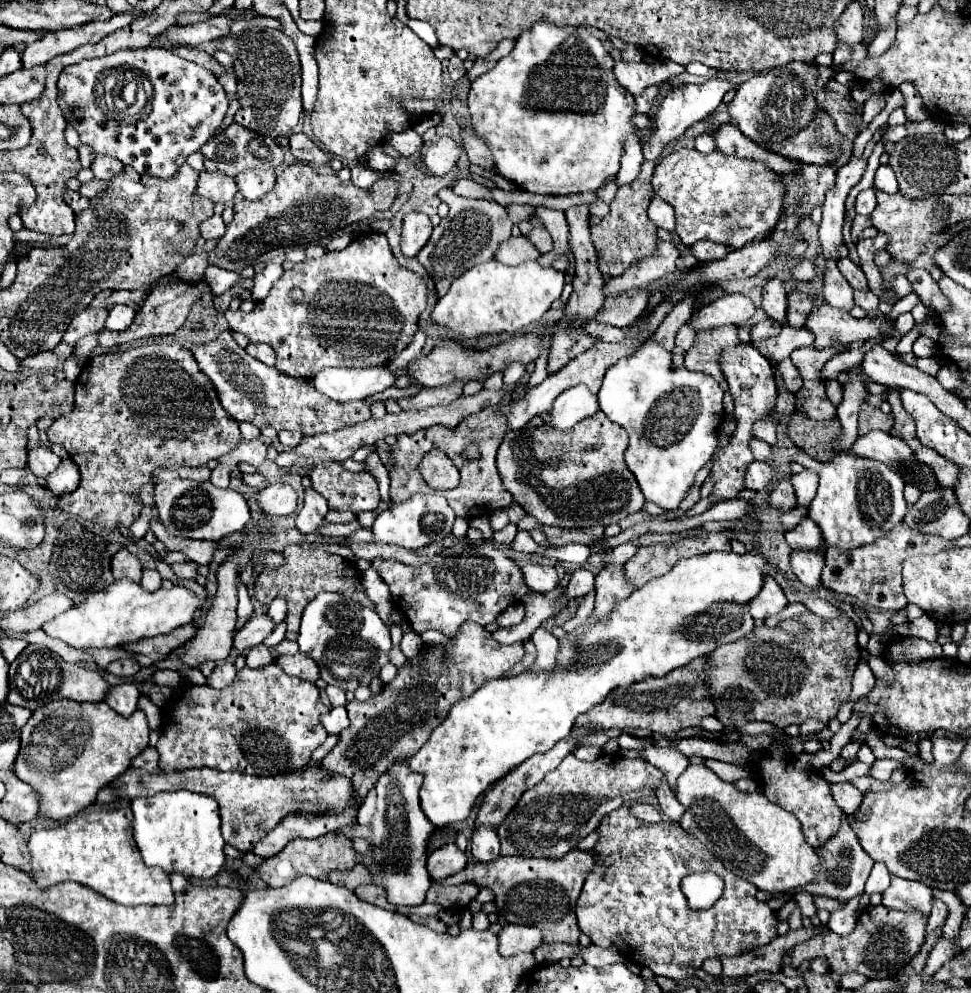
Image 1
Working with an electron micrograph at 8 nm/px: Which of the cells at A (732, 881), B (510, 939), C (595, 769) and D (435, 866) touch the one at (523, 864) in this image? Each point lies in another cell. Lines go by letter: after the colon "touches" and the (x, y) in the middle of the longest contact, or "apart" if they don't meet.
A: touches (581, 890)
B: touches (532, 926)
C: touches (538, 857)
D: touches (453, 874)

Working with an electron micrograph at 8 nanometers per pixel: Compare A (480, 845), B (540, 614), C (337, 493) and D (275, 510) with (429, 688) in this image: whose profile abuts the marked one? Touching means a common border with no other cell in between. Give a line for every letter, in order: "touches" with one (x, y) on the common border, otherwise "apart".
A: apart
B: touches (504, 643)
C: apart
D: apart

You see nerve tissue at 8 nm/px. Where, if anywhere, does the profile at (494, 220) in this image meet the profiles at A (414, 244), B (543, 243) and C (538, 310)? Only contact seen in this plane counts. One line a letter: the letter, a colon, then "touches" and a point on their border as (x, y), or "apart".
A: touches (427, 242)
B: apart
C: touches (462, 274)

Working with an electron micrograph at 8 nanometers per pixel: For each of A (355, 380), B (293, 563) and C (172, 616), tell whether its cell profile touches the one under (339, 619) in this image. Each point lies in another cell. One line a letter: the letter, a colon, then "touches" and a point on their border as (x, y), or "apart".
A: apart
B: touches (332, 592)
C: apart

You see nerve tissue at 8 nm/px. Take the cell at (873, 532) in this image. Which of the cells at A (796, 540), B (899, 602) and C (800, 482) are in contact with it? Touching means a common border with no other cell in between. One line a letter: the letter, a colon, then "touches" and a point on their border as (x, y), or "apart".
A: touches (818, 528)
B: touches (865, 544)
C: touches (817, 483)

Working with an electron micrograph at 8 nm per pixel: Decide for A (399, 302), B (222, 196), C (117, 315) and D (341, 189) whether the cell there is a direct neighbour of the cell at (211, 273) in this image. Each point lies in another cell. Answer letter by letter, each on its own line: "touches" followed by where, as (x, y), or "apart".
A: touches (208, 286)
B: apart
C: apart
D: touches (225, 268)

